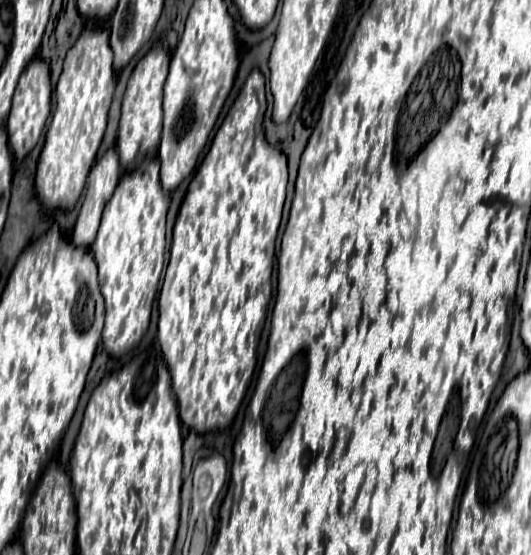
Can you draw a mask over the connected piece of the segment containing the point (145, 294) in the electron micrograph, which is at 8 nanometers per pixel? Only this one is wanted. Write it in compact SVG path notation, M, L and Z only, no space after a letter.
M148 157L134 171L126 171L120 177L114 195L104 207L96 241L90 247L98 263L100 291L106 301L102 349L112 357L134 349L150 323L152 301L164 265L166 211L170 203L170 193L160 187L158 171L160 161Z

